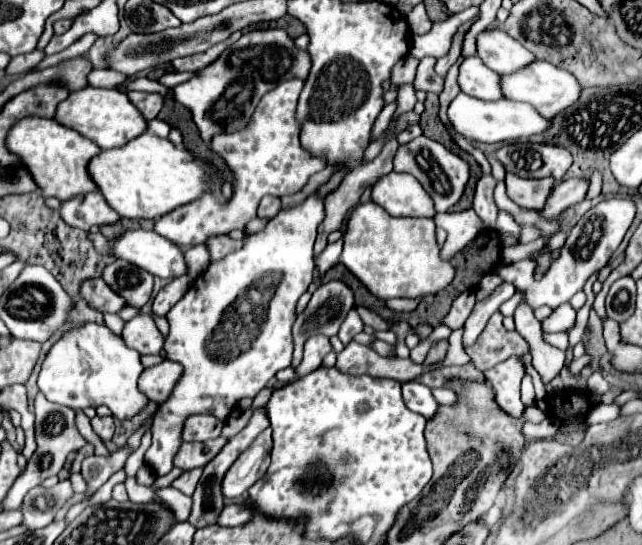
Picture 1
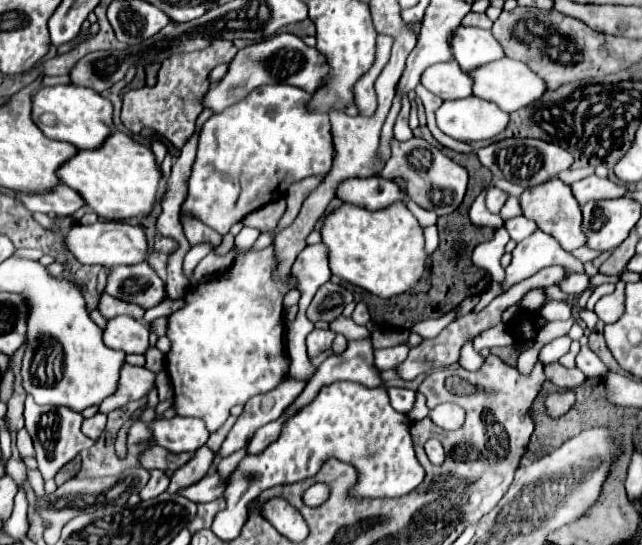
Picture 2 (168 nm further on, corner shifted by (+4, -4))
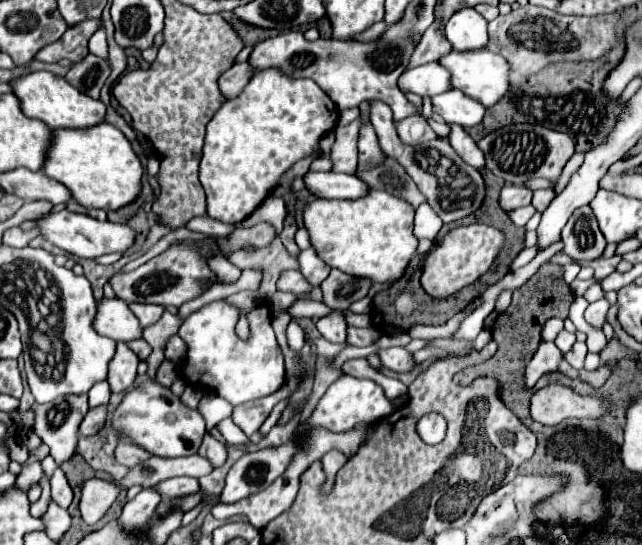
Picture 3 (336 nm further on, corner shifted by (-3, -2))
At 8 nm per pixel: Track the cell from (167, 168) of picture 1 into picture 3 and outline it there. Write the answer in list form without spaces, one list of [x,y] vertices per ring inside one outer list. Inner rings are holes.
[[[96,124],[94,128],[58,128],[52,130],[52,144],[48,148],[48,160],[42,166],[48,178],[64,184],[70,190],[72,200],[76,200],[84,208],[102,208],[102,210],[118,210],[140,194],[140,178],[144,168],[136,158],[130,142],[124,134],[108,124]]]

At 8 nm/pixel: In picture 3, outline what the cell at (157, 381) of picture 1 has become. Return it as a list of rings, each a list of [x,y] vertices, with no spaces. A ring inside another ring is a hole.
[[[116,342],[116,354],[108,368],[108,384],[112,392],[126,392],[134,386],[138,362],[138,356],[126,344]]]

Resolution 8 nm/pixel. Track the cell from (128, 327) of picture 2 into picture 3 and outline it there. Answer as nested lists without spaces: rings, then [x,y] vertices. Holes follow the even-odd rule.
[[[102,296],[96,302],[94,330],[116,342],[130,342],[142,336],[142,326],[138,324],[138,318],[130,312],[128,304],[116,296]]]

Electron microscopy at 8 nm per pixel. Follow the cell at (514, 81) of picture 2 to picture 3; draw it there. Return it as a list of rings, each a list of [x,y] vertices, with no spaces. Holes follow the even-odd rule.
[[[450,50],[446,56],[438,60],[448,72],[450,72],[450,86],[458,88],[466,96],[478,100],[484,106],[494,106],[508,90],[510,86],[510,68],[508,62],[490,50],[478,50],[478,52],[454,52]]]

